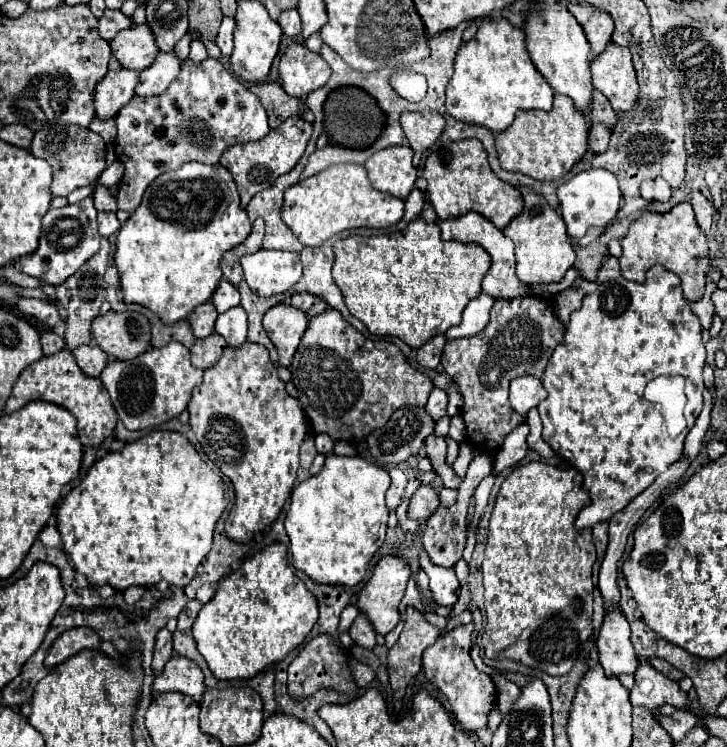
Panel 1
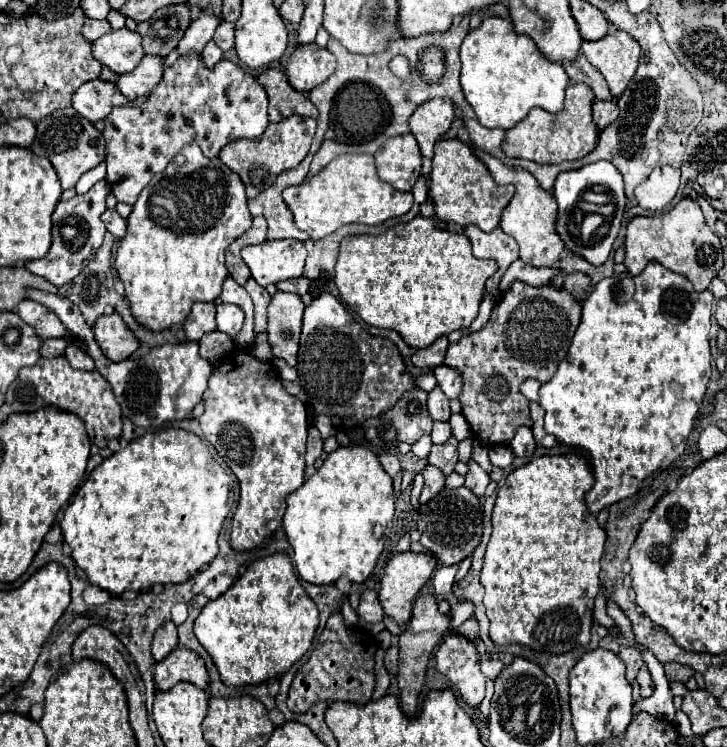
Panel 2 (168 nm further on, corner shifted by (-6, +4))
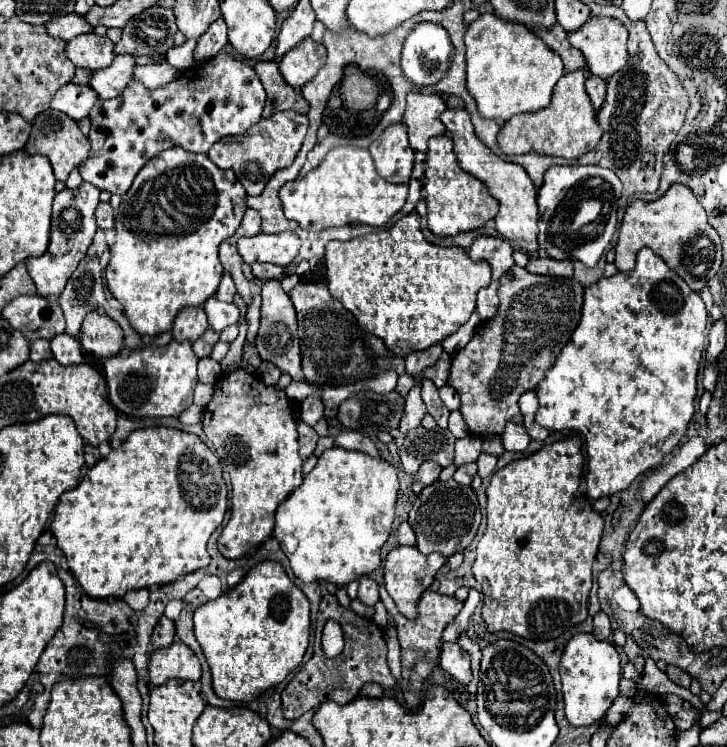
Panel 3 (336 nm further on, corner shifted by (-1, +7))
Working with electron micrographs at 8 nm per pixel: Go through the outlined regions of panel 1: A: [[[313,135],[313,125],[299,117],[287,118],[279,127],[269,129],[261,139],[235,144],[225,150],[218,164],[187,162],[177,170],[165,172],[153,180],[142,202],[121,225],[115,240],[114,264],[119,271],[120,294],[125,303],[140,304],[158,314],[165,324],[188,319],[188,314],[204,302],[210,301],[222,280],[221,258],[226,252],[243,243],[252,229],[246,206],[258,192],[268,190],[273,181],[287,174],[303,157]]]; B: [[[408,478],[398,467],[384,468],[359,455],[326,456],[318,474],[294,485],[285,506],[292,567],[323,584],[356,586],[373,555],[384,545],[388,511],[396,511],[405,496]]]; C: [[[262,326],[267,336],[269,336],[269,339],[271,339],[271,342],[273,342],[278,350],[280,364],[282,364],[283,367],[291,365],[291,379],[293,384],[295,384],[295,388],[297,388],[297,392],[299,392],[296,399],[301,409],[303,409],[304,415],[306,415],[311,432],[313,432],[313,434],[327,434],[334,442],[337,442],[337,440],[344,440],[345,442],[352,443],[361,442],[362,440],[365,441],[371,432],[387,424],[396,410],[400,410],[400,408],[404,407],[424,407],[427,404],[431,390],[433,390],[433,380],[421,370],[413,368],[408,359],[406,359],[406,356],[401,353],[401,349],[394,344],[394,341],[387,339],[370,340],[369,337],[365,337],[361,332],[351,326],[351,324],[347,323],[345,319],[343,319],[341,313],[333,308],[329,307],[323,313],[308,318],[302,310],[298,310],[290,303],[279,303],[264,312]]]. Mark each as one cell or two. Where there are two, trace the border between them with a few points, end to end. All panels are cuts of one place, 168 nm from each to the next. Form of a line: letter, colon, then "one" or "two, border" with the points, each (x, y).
A: two, border (219, 163), (230, 172), (238, 193), (239, 203), (245, 209)
B: two, border (388, 470), (389, 485), (385, 493), (385, 507), (388, 510)
C: two, border (309, 318), (298, 346), (292, 355), (291, 364)

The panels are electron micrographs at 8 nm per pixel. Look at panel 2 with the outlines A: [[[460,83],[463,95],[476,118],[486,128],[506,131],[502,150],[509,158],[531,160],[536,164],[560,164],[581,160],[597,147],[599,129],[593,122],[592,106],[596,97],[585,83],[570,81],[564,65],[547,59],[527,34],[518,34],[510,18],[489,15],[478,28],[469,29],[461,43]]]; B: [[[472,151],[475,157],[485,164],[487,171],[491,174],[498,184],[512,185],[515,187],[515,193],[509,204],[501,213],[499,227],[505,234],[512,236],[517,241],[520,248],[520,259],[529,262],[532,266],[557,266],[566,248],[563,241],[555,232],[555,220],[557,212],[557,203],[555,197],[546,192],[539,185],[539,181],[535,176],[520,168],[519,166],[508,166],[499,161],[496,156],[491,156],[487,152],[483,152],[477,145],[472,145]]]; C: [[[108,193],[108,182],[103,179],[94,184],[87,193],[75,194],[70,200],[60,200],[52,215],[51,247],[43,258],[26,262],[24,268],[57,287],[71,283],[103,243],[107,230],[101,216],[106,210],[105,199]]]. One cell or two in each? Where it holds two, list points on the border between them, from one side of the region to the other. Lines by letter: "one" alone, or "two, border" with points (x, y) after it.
A: two, border (570, 81), (564, 89), (563, 107), (559, 111), (551, 113), (535, 106), (506, 131)
B: one
C: one

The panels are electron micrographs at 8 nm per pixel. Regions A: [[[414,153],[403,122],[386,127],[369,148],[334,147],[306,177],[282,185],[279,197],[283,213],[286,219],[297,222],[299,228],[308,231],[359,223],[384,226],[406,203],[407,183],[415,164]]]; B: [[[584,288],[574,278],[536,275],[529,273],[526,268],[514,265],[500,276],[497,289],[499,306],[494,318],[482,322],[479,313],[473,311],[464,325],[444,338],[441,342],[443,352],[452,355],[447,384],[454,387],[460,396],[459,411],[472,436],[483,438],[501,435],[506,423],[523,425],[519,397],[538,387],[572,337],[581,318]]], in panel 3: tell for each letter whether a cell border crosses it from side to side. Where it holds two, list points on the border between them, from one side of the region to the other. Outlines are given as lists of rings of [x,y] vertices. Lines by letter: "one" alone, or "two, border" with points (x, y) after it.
A: two, border (369, 148), (368, 152), (373, 166), (385, 180), (406, 184)
B: two, border (481, 321), (469, 340), (451, 354)

